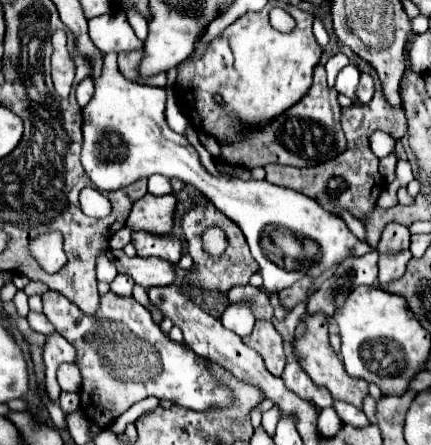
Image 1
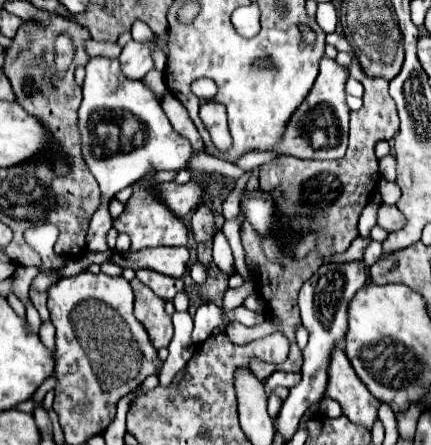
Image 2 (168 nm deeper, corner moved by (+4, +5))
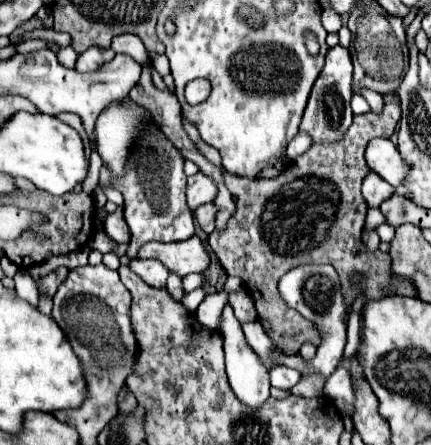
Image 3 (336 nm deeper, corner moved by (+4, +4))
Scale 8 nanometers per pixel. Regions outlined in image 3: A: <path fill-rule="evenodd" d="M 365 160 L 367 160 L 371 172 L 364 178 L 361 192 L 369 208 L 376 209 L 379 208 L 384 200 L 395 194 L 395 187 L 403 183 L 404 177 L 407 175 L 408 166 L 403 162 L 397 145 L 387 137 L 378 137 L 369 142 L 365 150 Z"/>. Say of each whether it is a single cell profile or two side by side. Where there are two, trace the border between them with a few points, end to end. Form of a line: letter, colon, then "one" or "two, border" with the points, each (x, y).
A: two, border (371, 172), (373, 171), (383, 177), (394, 187)

